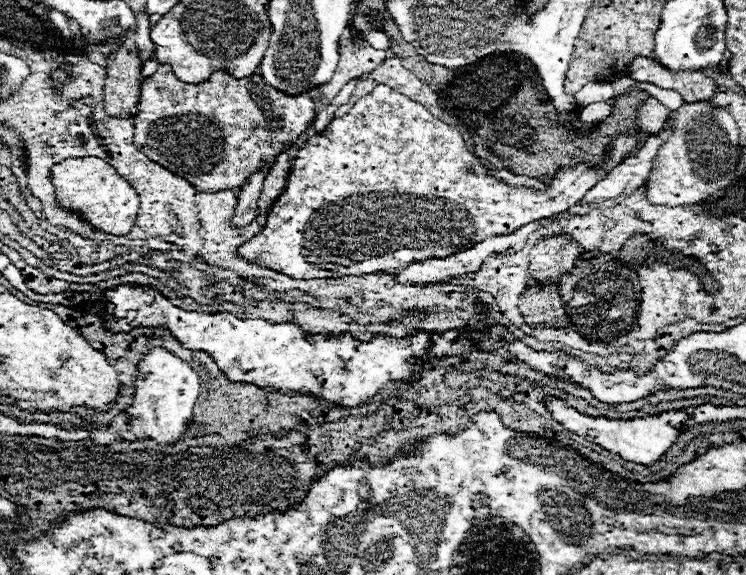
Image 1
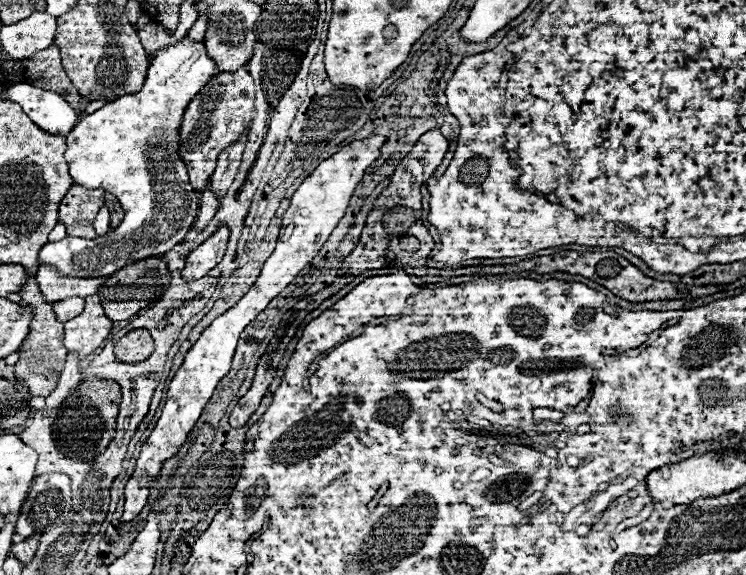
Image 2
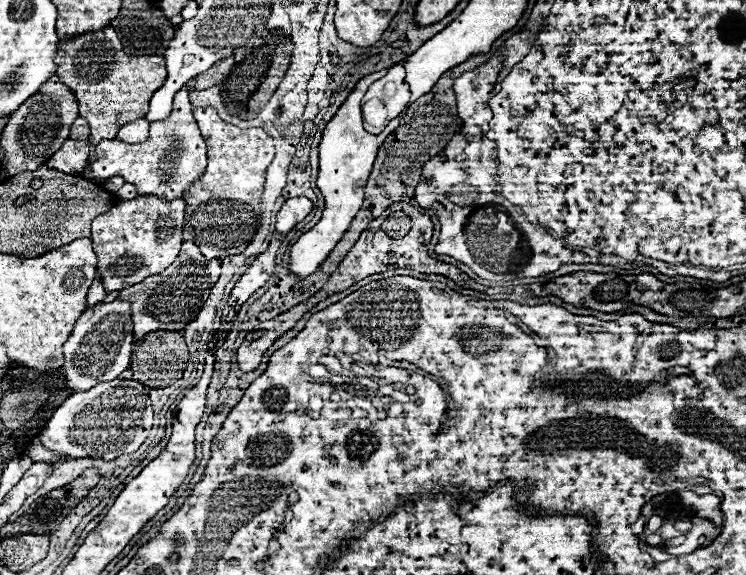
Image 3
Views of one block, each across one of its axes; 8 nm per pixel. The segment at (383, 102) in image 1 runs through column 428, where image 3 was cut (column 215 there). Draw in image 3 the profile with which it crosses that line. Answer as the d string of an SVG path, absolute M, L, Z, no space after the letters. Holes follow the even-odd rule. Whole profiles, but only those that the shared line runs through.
M212 106L194 108L196 124L208 146L208 166L200 180L192 184L192 188L184 194L186 200L186 220L184 220L184 240L192 240L206 258L226 258L230 254L240 254L254 240L260 228L260 194L264 190L266 168L274 158L274 142L262 128L242 130L238 126L226 124L220 120Z

